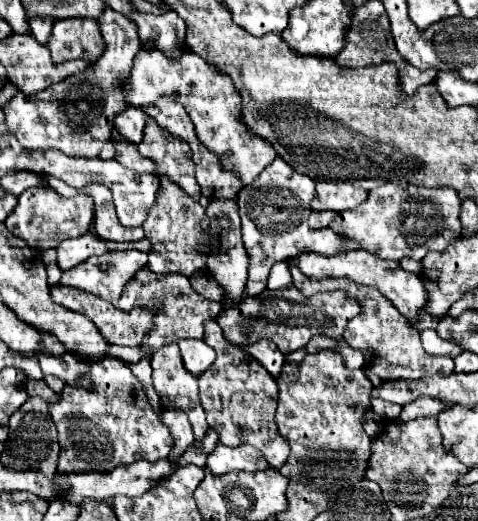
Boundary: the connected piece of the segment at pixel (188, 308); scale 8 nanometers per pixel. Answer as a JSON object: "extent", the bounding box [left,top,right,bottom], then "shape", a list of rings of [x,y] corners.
{"extent":[117,271,221,359],"shape":[[[141,271],[133,283],[125,289],[125,295],[117,301],[117,309],[129,313],[131,309],[149,309],[155,313],[153,327],[141,341],[141,359],[149,359],[159,347],[177,343],[181,339],[201,339],[205,319],[215,319],[221,313],[221,303],[209,301],[193,291],[191,283],[183,275],[153,275],[153,271]]]}

